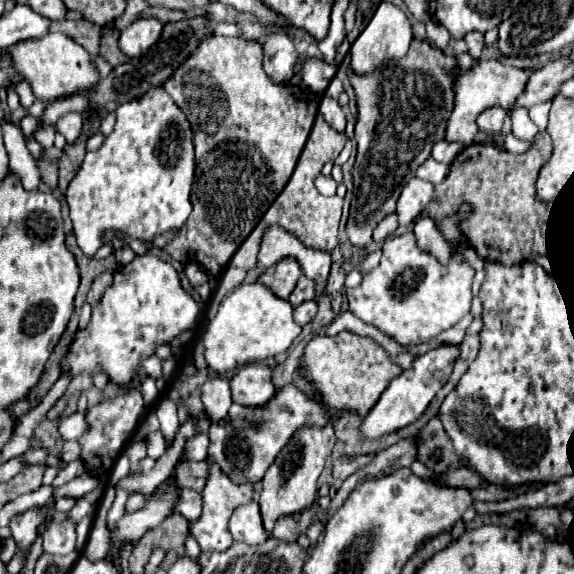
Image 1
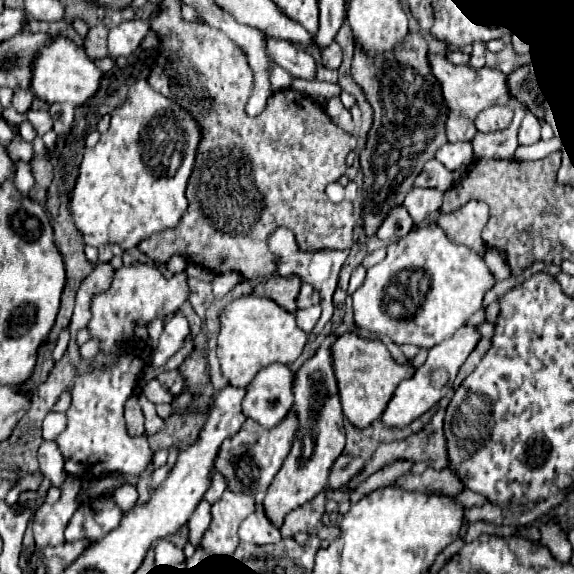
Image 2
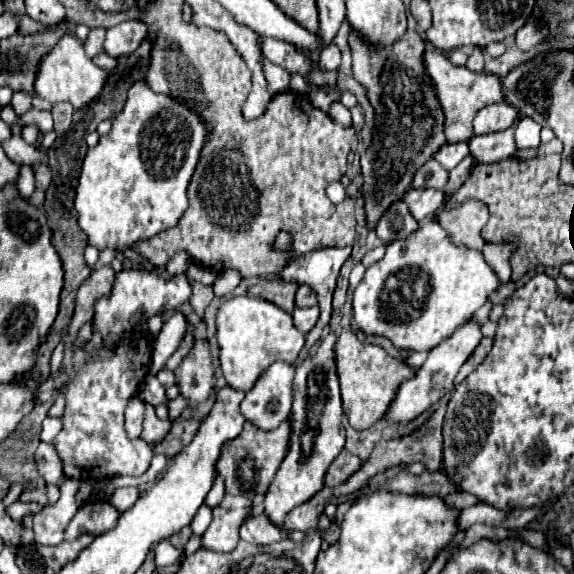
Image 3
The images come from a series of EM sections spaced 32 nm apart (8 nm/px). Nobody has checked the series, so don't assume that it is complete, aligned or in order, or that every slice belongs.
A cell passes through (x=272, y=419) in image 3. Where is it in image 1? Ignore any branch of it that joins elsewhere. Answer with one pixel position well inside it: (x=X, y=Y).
(x=252, y=385)

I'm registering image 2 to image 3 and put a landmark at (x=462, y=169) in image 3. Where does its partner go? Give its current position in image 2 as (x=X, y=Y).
(x=462, y=169)

